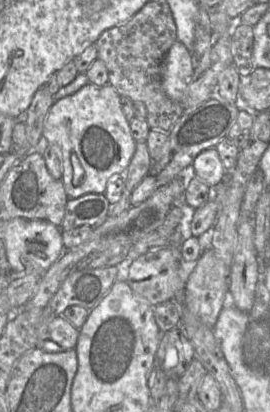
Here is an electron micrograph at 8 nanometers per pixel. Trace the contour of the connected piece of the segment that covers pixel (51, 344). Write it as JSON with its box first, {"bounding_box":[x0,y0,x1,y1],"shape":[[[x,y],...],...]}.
{"bounding_box":[36,316,79,353],"shape":[[[53,316],[39,327],[36,347],[50,353],[65,352],[75,349],[78,336],[79,329],[64,316]]]}

